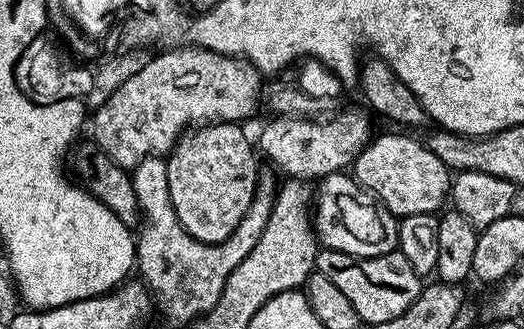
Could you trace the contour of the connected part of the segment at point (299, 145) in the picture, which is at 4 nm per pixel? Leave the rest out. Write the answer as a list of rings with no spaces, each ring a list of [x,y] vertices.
[[[364,109],[361,110],[341,110],[334,118],[325,116],[320,120],[270,117],[271,120],[262,128],[261,135],[255,138],[256,149],[264,161],[266,158],[279,173],[286,174],[286,179],[326,178],[328,174],[344,171],[356,158],[357,153],[368,146],[374,137],[375,129],[373,130],[372,124],[369,123],[370,115]]]

